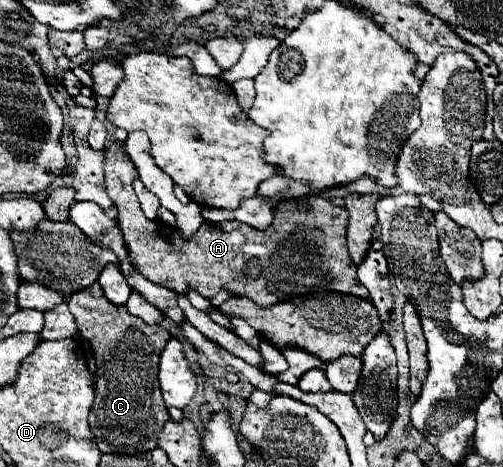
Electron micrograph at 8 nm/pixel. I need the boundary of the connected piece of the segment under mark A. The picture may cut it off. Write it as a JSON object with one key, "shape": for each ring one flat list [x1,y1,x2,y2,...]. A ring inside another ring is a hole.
{"shape":[[112,144,106,152,104,170,106,190,118,208,118,226,130,250,132,264,138,266,142,276,150,282,174,292,192,288,204,298,212,298,222,288,228,288,234,296,246,296,264,308,320,290,368,298,366,288,358,282,356,266,350,262,346,248,348,212,320,196,308,200,308,210,306,206,298,208,284,202,276,208,274,224,268,230,256,230,236,220,220,224,204,222,190,240,182,240,176,228,144,216,132,188,136,168,126,158,120,144]]}

